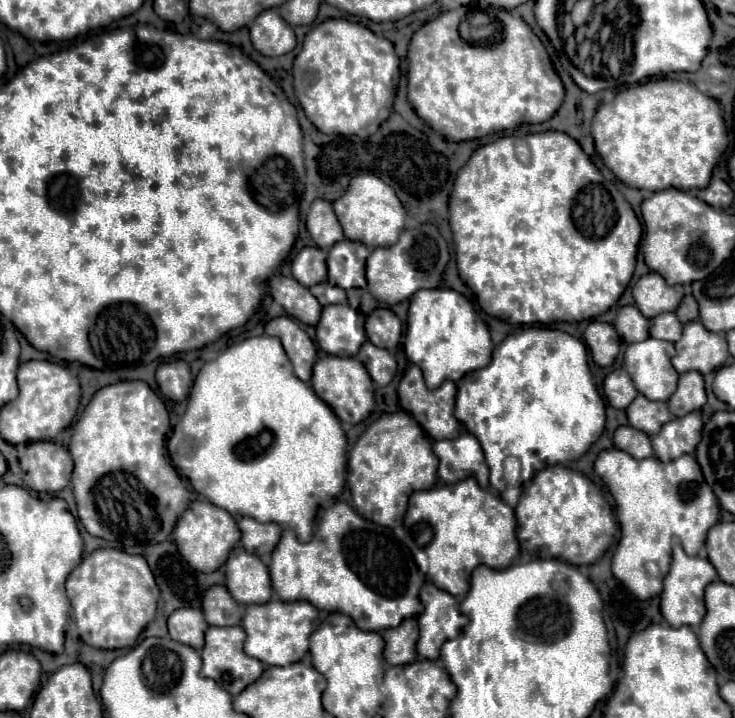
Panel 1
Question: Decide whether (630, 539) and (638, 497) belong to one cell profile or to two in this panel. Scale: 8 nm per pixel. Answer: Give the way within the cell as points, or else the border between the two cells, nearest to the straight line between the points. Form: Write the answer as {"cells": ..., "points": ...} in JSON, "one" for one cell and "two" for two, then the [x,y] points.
{"cells":"one","points":[[628,518]]}

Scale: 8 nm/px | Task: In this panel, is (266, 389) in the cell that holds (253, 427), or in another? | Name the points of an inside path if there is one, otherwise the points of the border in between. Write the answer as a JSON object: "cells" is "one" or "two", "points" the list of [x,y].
{"cells":"one","points":[[253,405]]}

